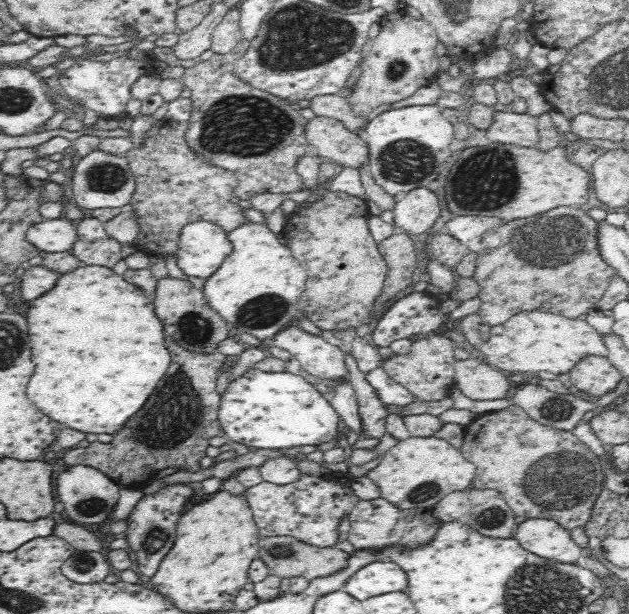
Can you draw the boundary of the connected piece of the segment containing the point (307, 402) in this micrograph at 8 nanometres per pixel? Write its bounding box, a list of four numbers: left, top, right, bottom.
[218,369,339,449]

